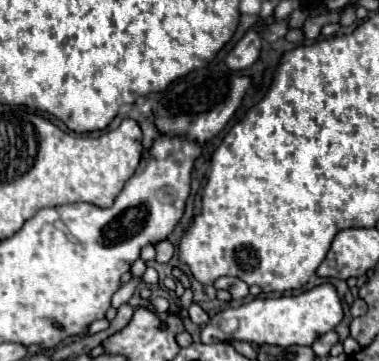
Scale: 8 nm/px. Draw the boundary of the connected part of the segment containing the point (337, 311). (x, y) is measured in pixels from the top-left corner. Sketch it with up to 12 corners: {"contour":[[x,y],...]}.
{"contour":[[332,283],[218,311],[202,343],[312,345],[344,309]]}

